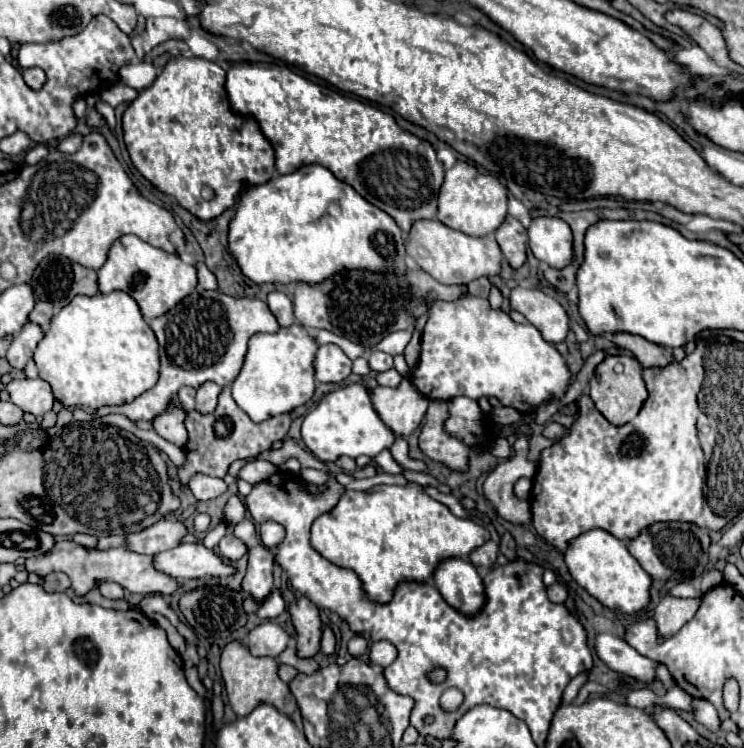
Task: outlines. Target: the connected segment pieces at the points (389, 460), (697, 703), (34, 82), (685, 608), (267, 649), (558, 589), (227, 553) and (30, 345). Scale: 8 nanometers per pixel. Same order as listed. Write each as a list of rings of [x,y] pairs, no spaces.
[[[385,448],[377,458],[375,458],[375,464],[383,470],[383,472],[387,472],[387,474],[399,474],[403,468],[395,462],[395,458],[391,456],[391,452]]]
[[[695,698],[695,700],[691,702],[691,714],[693,714],[693,718],[695,718],[699,724],[703,724],[705,728],[709,728],[711,732],[717,732],[717,730],[719,730],[719,722],[721,722],[721,720],[719,720],[719,716],[717,716],[717,712],[715,712],[715,708],[713,708],[711,702]]]
[[[39,69],[38,73],[22,73],[26,84],[34,90],[39,90],[45,84],[45,72]]]
[[[671,594],[663,596],[653,612],[657,630],[665,638],[673,636],[687,620],[693,618],[693,614],[699,610],[699,604],[701,604],[699,598],[675,598]]]
[[[263,622],[253,628],[245,640],[253,656],[277,658],[289,644],[289,634],[275,622]]]
[[[555,582],[551,586],[547,586],[547,596],[551,602],[565,602],[567,600],[567,588],[561,582]]]
[[[227,534],[227,536],[219,542],[219,552],[221,552],[223,558],[235,562],[235,560],[239,560],[243,554],[247,554],[247,544],[245,544],[241,538],[237,538],[237,536],[233,536],[233,534]]]
[[[27,322],[19,334],[15,334],[9,350],[7,350],[7,362],[13,366],[13,368],[19,368],[23,370],[27,360],[33,358],[33,352],[39,344],[39,340],[43,338],[43,330],[39,324],[33,324],[33,322]]]

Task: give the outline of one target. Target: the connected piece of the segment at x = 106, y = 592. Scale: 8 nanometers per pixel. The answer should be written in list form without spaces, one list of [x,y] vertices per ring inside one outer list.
[[[101,584],[99,590],[101,590],[101,596],[105,596],[105,598],[113,598],[113,600],[123,598],[123,588],[117,584]]]

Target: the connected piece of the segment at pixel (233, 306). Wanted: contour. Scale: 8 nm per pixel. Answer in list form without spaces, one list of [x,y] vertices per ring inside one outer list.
[[[193,292],[163,316],[149,320],[149,326],[161,346],[161,378],[157,386],[143,392],[129,404],[97,408],[93,416],[125,414],[133,422],[153,422],[167,410],[171,398],[183,386],[199,388],[203,382],[215,382],[219,386],[231,384],[243,366],[247,340],[257,332],[279,330],[279,324],[265,302],[231,298],[223,292]]]

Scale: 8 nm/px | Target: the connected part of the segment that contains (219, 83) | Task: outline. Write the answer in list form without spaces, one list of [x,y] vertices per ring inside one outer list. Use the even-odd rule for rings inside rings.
[[[171,58],[163,72],[151,86],[139,92],[139,96],[123,112],[123,140],[135,168],[161,192],[173,196],[185,210],[199,220],[213,220],[223,210],[231,208],[245,184],[265,184],[273,178],[275,152],[269,140],[263,136],[253,116],[243,116],[231,110],[225,90],[225,70],[205,58]],[[211,186],[215,190],[213,200],[201,198],[201,188]]]

